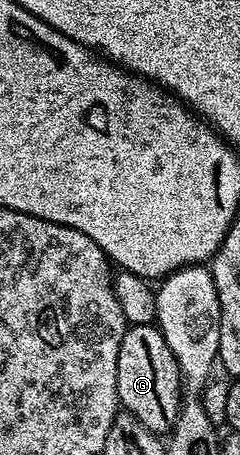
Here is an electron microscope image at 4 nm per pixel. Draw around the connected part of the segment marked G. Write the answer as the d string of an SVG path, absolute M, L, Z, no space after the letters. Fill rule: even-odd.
M153 324L130 325L127 328L120 343L116 387L119 406L140 419L148 431L166 435L173 430L184 396L182 373L161 329Z

